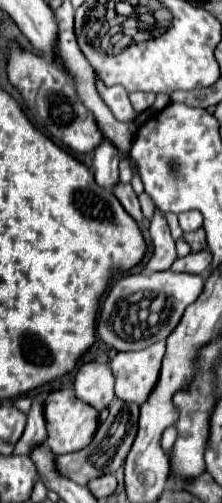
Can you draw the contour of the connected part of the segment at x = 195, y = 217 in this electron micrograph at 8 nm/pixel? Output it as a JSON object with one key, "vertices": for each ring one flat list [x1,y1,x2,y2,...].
{"vertices":[[184,211,178,215,178,219,182,231,196,231,198,227,202,227,202,213,198,211]]}

